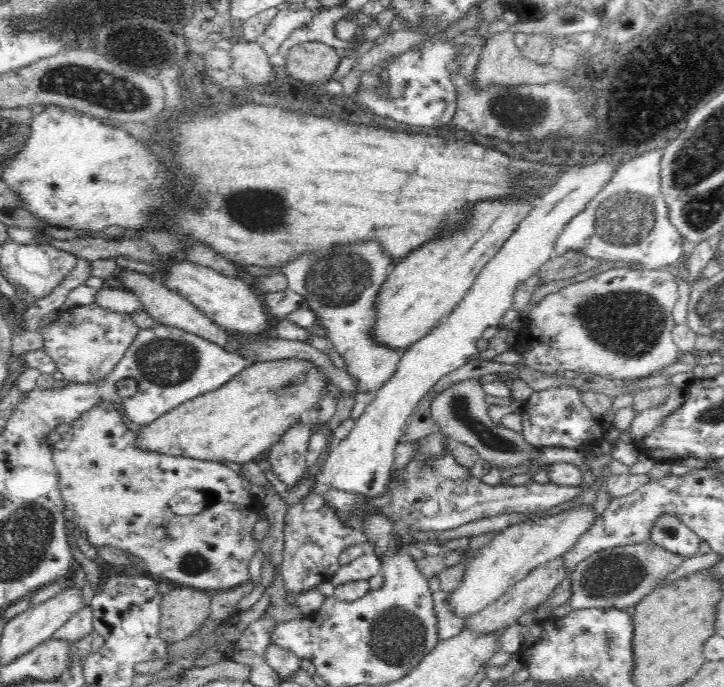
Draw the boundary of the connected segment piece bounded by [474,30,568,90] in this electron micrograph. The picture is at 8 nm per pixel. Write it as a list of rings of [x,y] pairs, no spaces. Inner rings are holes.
[[[507,30],[501,33],[490,35],[485,45],[482,48],[482,54],[480,54],[480,63],[476,66],[475,78],[477,79],[474,83],[476,89],[480,90],[486,88],[488,85],[502,85],[502,86],[518,86],[523,84],[546,84],[554,81],[565,81],[567,80],[567,70],[558,70],[554,68],[552,64],[546,64],[546,66],[539,66],[532,60],[522,55],[521,48],[516,47],[514,43],[514,32]]]

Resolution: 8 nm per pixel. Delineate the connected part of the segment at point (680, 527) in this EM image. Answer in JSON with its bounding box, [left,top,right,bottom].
[650,514,701,559]

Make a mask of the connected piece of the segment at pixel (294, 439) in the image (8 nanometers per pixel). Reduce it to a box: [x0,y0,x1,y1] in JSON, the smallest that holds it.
[264,420,312,488]

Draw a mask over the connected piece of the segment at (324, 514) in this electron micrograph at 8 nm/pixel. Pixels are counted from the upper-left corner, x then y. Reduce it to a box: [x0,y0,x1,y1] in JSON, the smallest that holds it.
[281,493,372,596]

